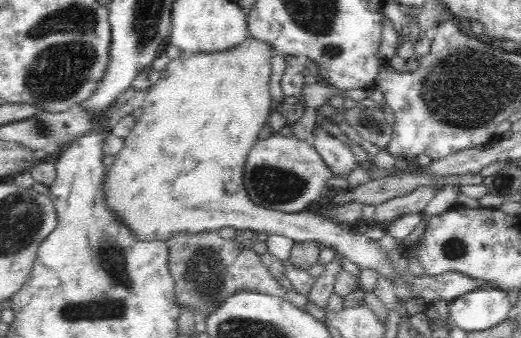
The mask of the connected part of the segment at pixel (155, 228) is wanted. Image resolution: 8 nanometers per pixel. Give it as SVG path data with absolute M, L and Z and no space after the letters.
M248 38L244 44L236 46L234 50L228 50L228 52L214 53L214 54L195 54L185 55L182 53L177 59L171 60L165 70L160 74L158 82L151 86L148 92L145 93L145 100L141 108L144 109L142 116L136 120L132 130L128 133L125 139L122 139L122 148L120 152L114 156L114 161L110 166L106 168L106 174L104 174L104 184L102 184L102 191L104 191L104 205L110 209L110 213L116 218L122 220L122 224L130 230L134 230L134 237L138 241L150 242L150 241L162 241L167 242L169 238L175 237L177 234L191 234L197 235L210 231L219 231L221 228L236 228L238 233L245 230L252 230L256 233L265 233L267 235L275 234L278 236L285 236L296 242L306 242L312 240L317 242L322 248L331 248L338 253L344 253L346 258L350 262L354 262L361 269L372 268L379 274L383 274L389 281L394 280L394 264L390 258L385 257L378 245L378 241L372 241L364 234L353 234L346 228L342 228L341 225L332 223L314 213L310 213L310 210L304 210L299 213L285 213L282 211L275 211L272 209L265 209L263 206L258 206L249 197L247 190L243 183L244 169L246 166L246 158L252 148L252 145L257 141L258 132L261 128L264 128L269 123L269 117L272 110L275 108L273 100L270 98L269 90L269 76L271 71L271 58L273 51L268 44L259 42L254 38Z

